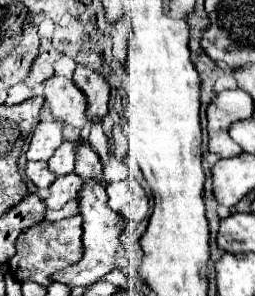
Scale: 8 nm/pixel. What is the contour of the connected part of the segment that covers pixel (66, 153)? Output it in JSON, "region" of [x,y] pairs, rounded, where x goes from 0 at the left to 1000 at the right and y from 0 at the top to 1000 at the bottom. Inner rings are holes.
{"region":[[[259,476],[243,483],[220,517],[196,530],[188,544],[188,571],[212,584],[212,591],[267,591],[290,578],[290,483]]]}

